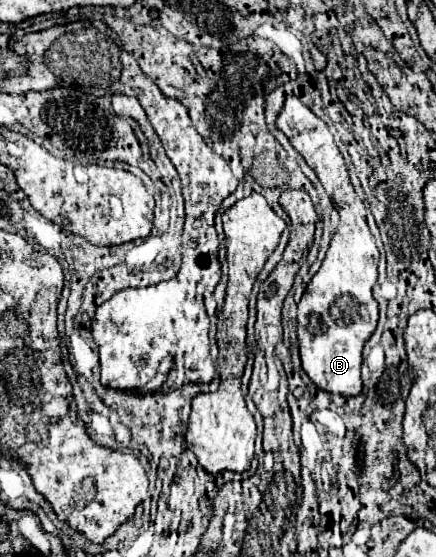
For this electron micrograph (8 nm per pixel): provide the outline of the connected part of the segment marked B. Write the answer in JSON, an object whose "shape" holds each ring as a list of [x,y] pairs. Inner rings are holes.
{"shape":[[[287,96],[277,118],[277,128],[291,140],[293,148],[315,170],[325,192],[339,210],[341,222],[331,240],[319,272],[307,284],[297,308],[297,336],[305,374],[311,382],[331,394],[357,396],[361,392],[361,352],[377,326],[377,302],[371,294],[377,282],[379,250],[365,222],[365,204],[349,182],[345,160],[329,132],[327,124],[315,116],[299,98]]]}

